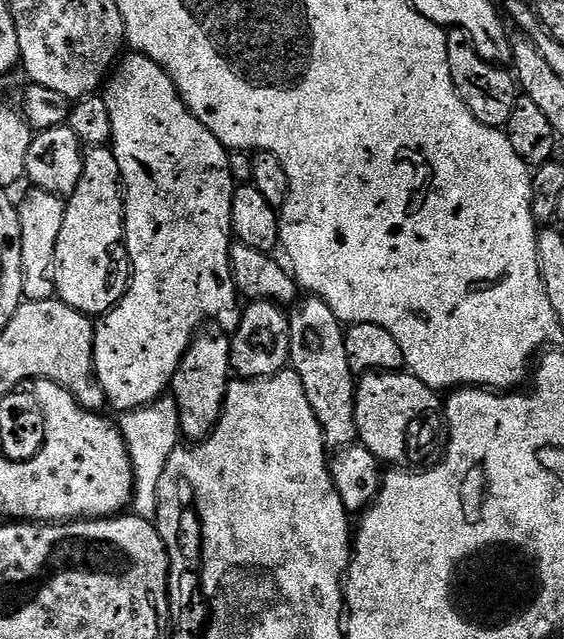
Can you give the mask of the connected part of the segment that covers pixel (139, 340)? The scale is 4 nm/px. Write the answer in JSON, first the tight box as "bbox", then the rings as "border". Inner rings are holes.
{"bbox":[94,52,242,415],"border":[[[125,52],[117,60],[103,86],[102,96],[110,111],[110,127],[112,128],[110,148],[112,154],[118,159],[124,191],[124,246],[128,248],[130,280],[124,298],[110,312],[103,314],[95,322],[94,367],[96,368],[96,378],[104,392],[105,402],[109,406],[113,405],[118,411],[117,414],[123,415],[131,409],[140,409],[152,401],[159,401],[169,392],[172,376],[178,371],[180,360],[186,355],[193,337],[196,336],[201,326],[205,323],[215,323],[225,331],[232,331],[240,324],[242,305],[238,300],[236,284],[232,278],[232,260],[230,259],[230,251],[234,244],[232,231],[234,175],[228,169],[229,150],[225,149],[219,139],[186,107],[186,103],[180,98],[180,93],[177,91],[175,83],[170,79],[168,72],[158,63],[154,63],[154,59],[150,59],[145,53]]]}

